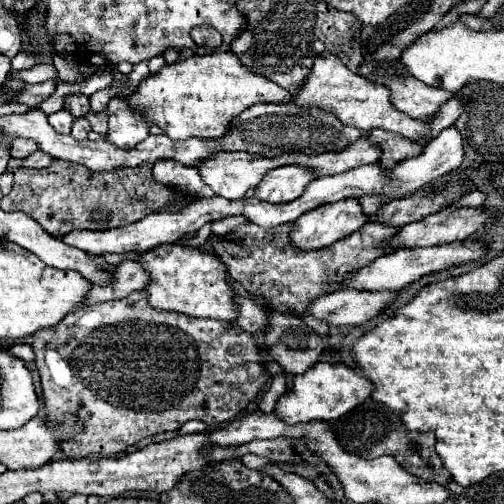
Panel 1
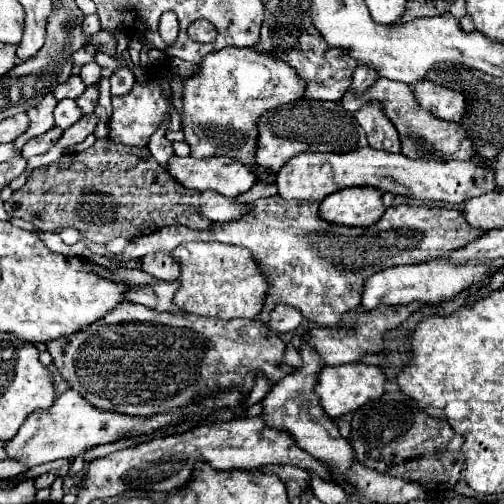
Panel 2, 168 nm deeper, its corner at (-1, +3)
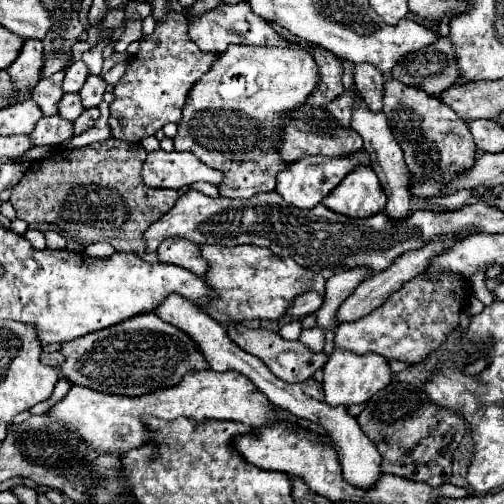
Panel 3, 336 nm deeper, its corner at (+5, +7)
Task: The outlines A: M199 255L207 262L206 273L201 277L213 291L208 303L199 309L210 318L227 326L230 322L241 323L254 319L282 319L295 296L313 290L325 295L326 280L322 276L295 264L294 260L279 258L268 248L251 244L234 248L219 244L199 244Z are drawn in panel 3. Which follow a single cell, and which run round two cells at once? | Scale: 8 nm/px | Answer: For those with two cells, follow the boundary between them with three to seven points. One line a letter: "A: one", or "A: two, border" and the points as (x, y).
A: one

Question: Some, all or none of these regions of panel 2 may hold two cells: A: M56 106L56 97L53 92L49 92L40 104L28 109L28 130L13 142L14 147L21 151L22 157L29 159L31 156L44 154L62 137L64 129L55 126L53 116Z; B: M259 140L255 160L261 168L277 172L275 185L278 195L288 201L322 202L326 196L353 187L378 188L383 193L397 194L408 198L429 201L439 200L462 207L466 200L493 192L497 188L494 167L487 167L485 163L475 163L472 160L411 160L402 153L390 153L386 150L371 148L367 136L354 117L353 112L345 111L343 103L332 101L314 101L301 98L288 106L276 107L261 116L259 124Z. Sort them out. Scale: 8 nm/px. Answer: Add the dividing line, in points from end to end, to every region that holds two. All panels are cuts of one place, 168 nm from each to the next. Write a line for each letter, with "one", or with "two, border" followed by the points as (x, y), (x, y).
A: two, border (54, 126), (39, 135), (30, 137), (22, 145), (21, 149)
B: two, border (368, 145), (343, 153), (303, 152), (296, 154), (277, 173)

